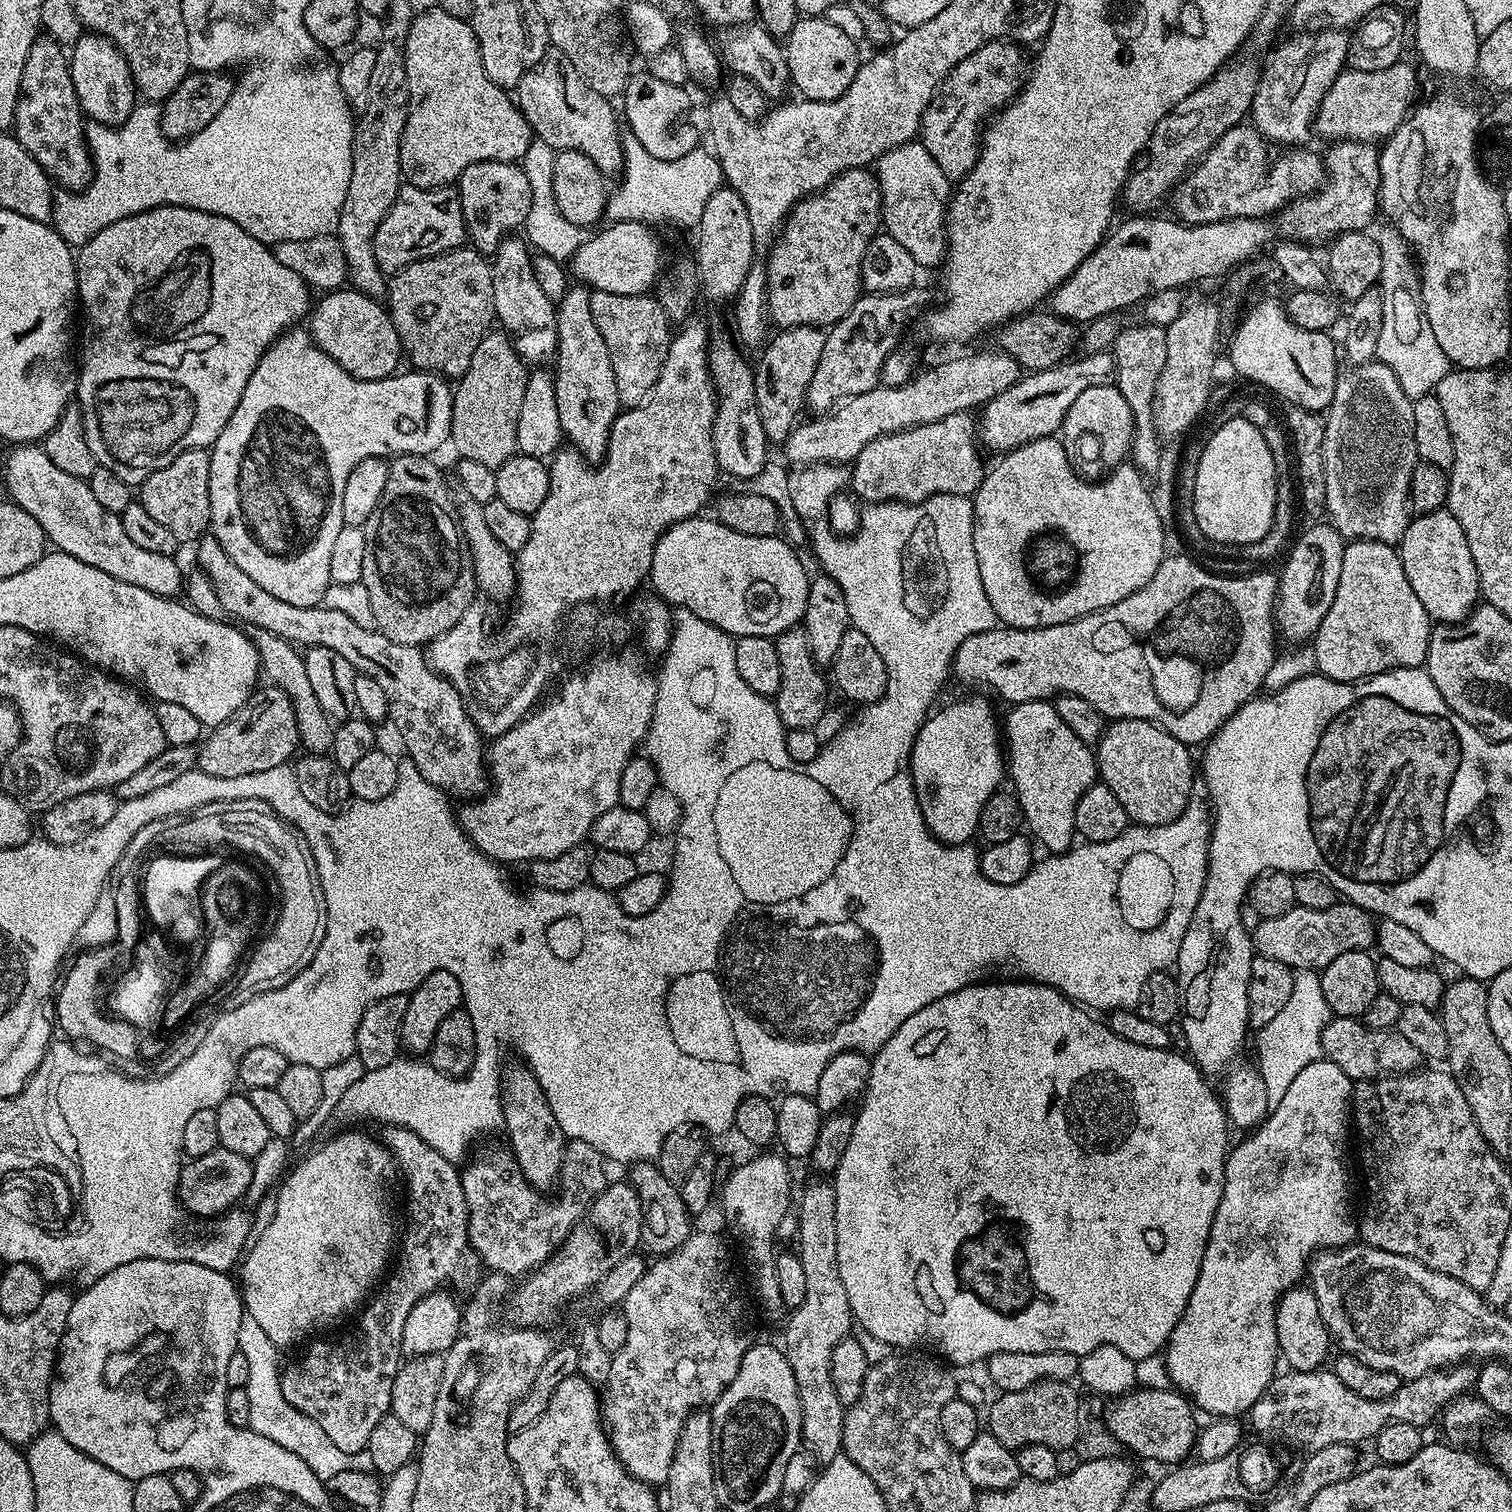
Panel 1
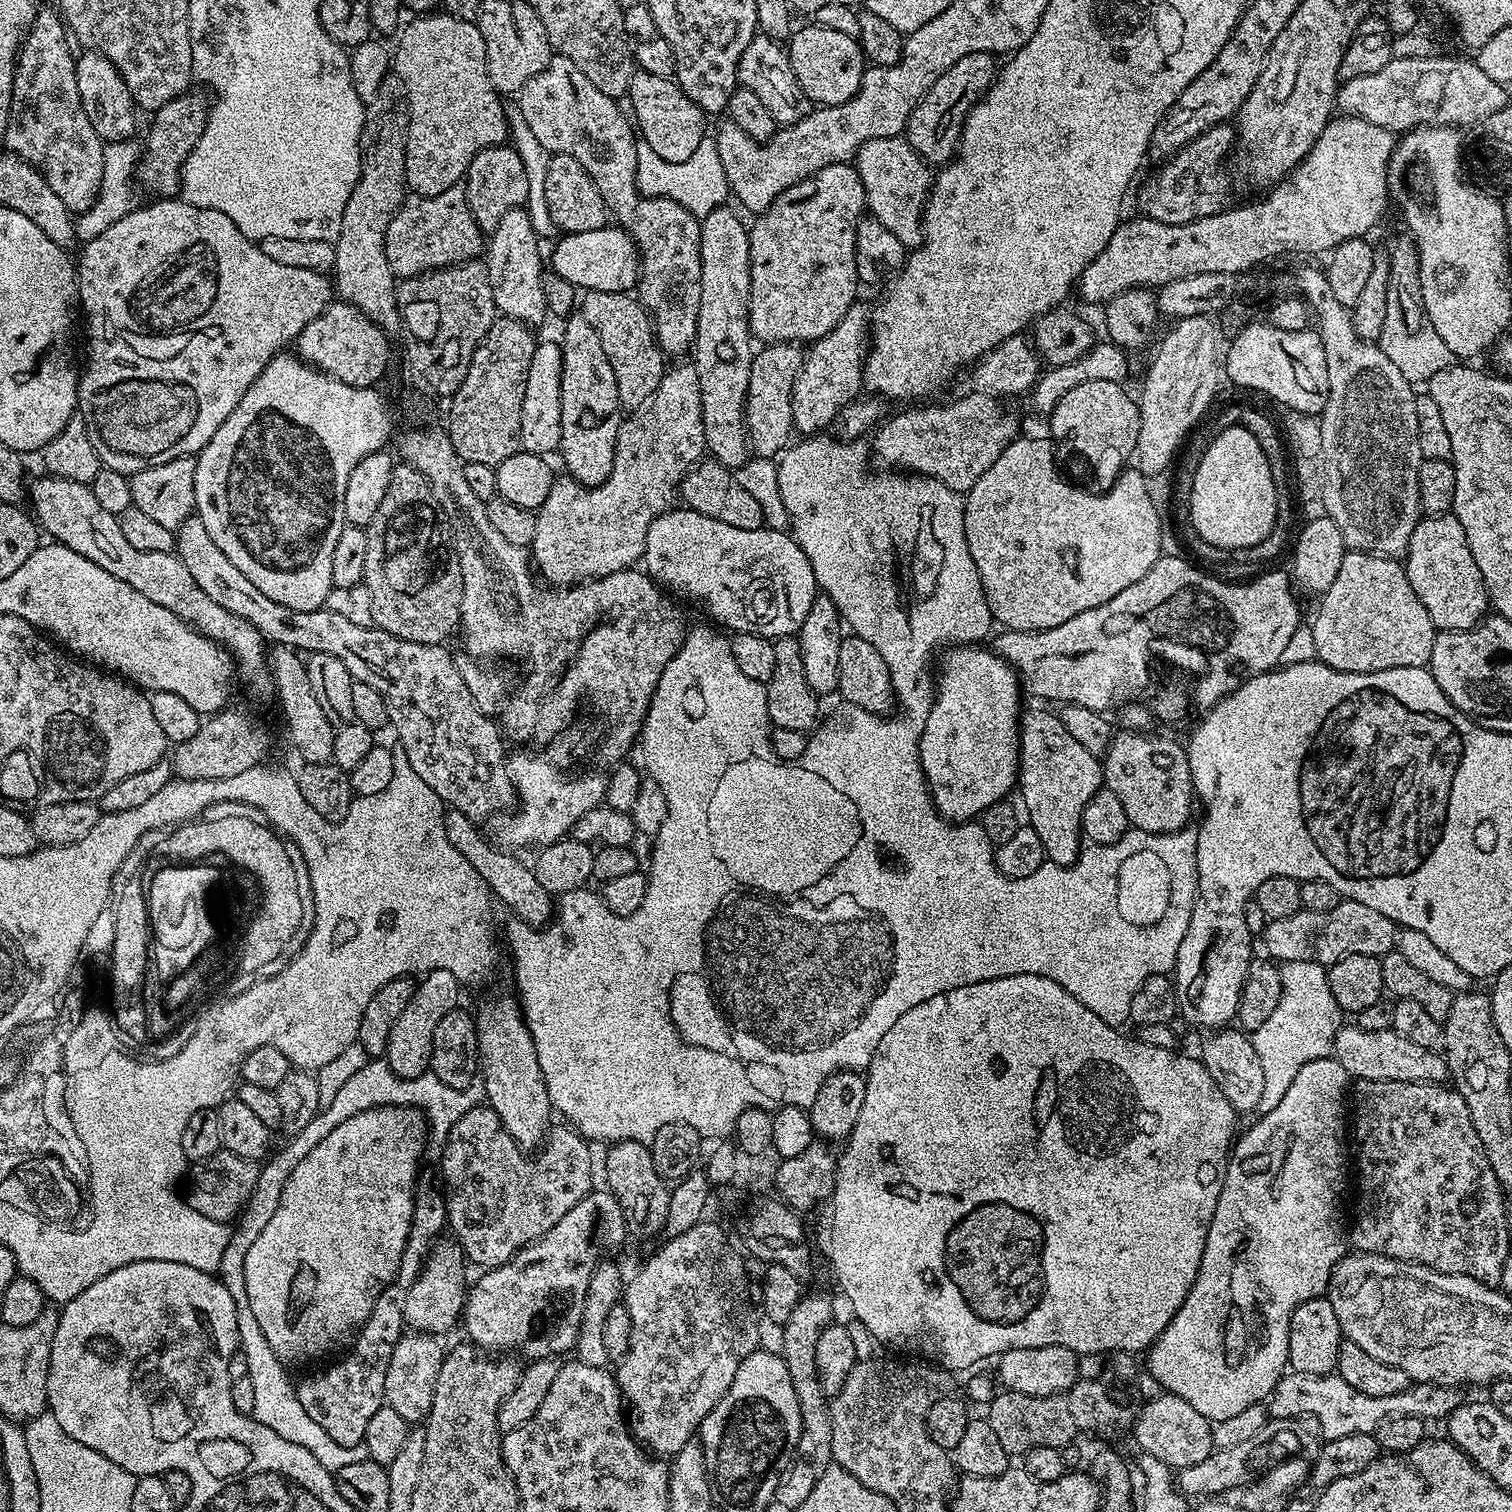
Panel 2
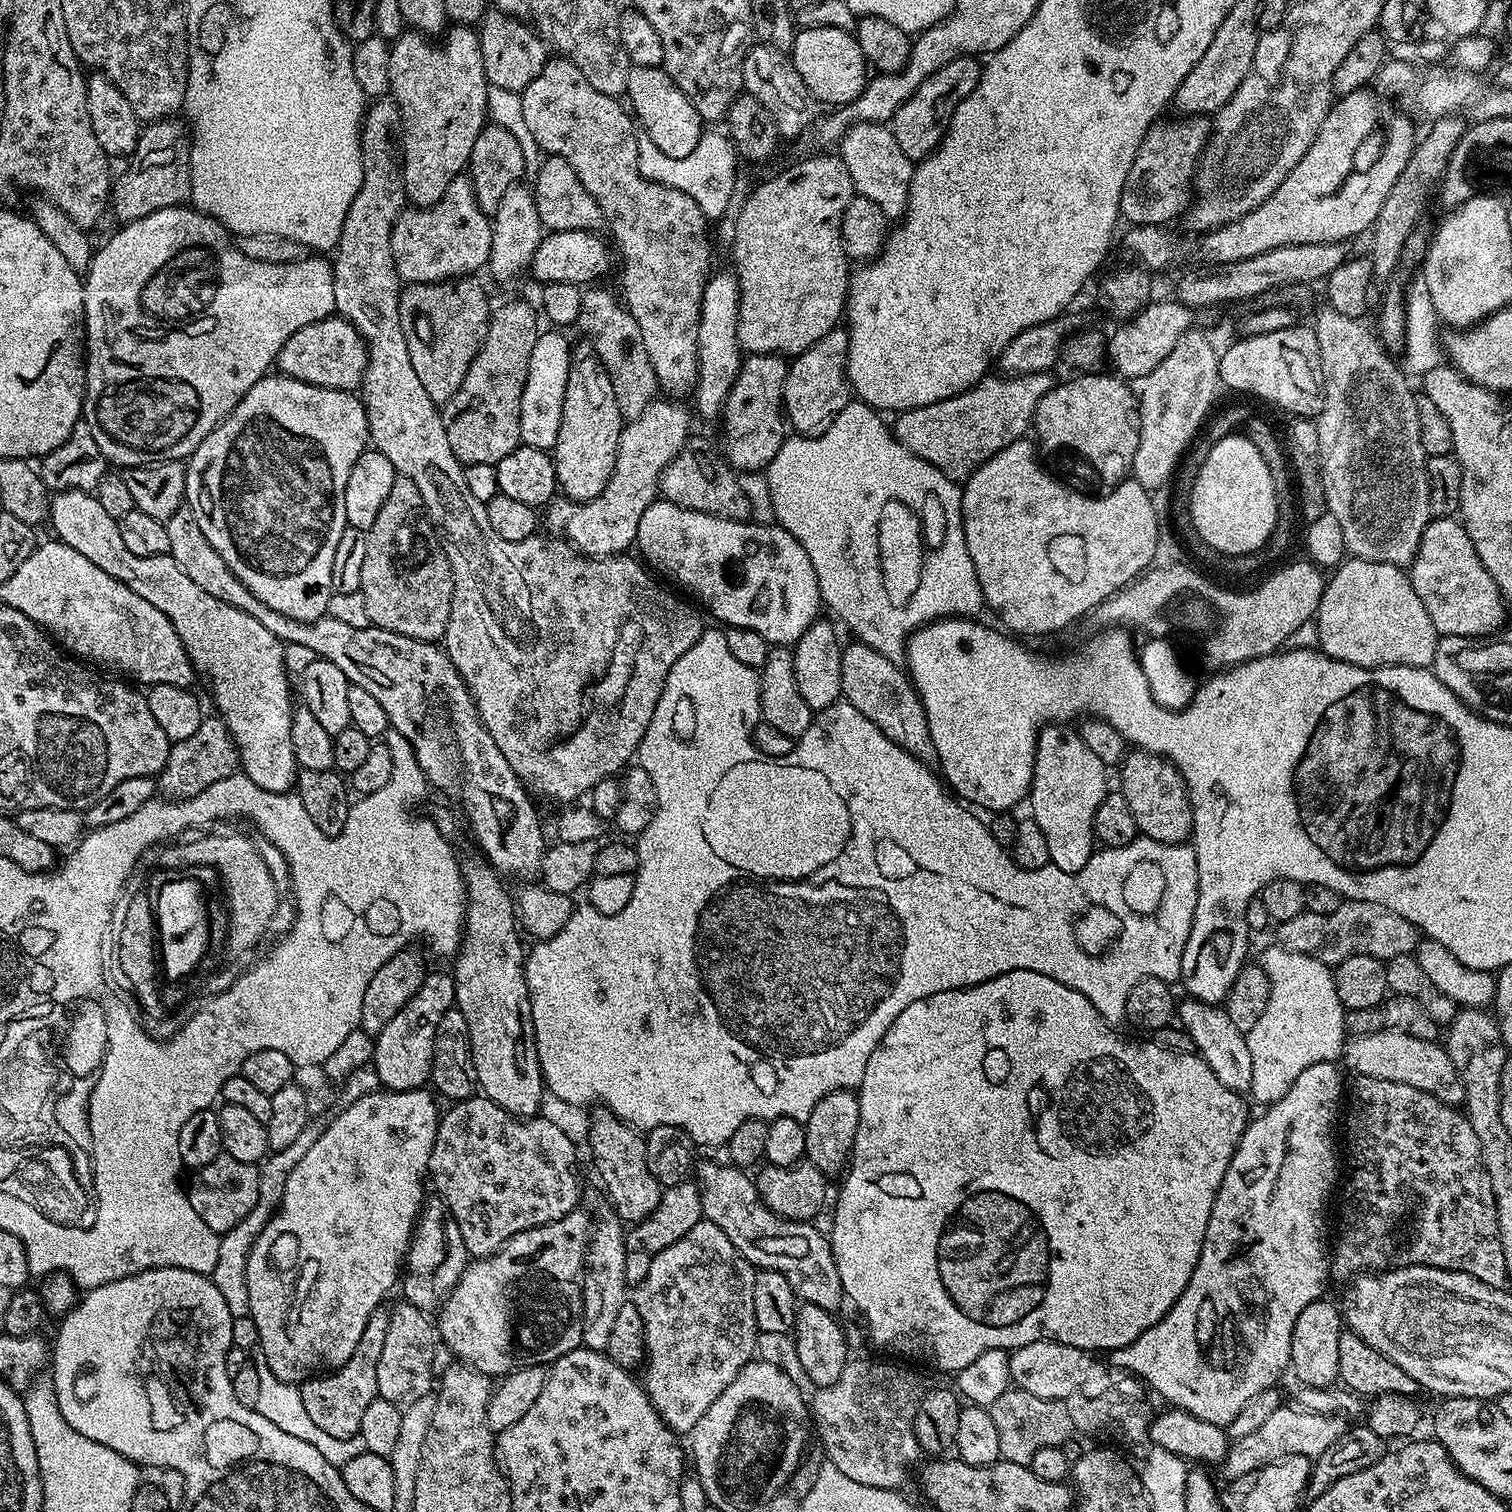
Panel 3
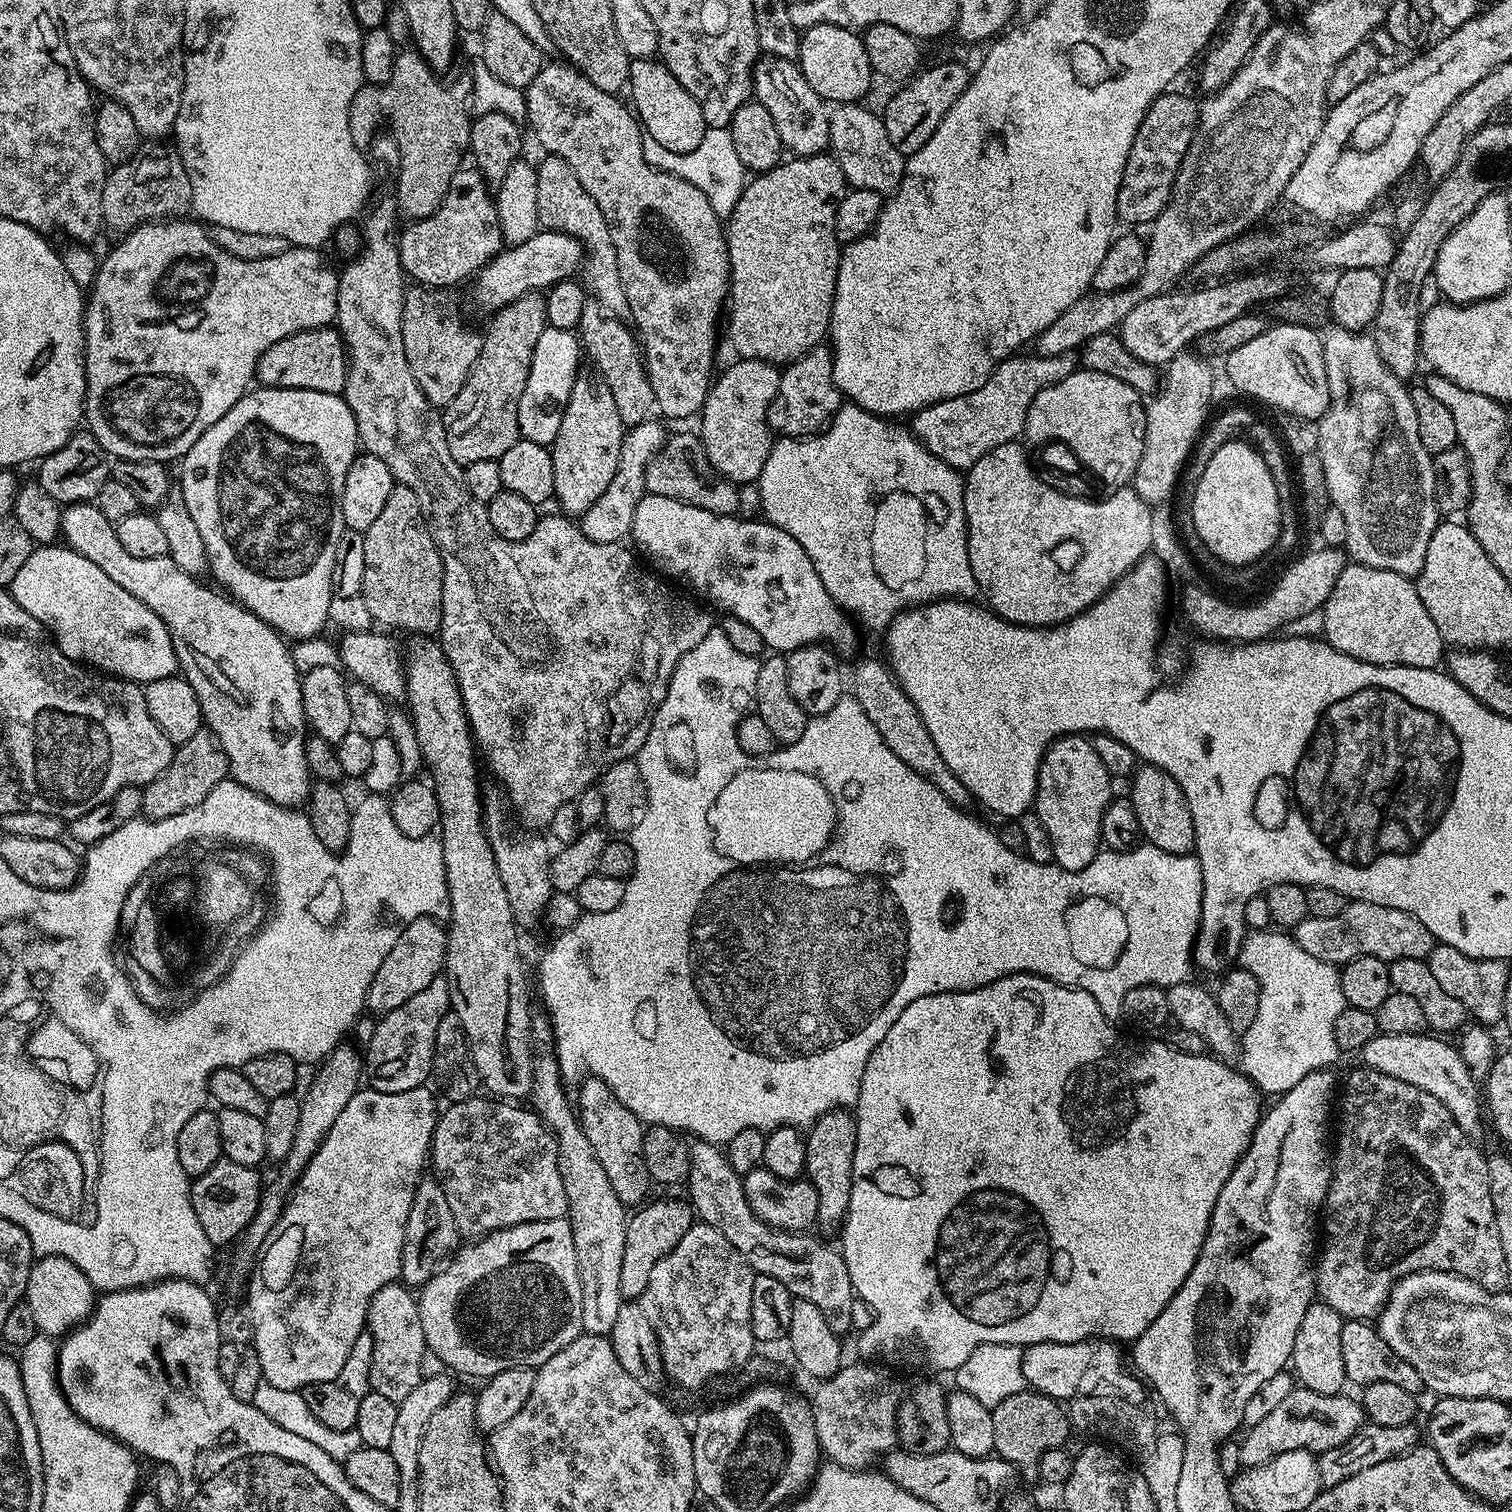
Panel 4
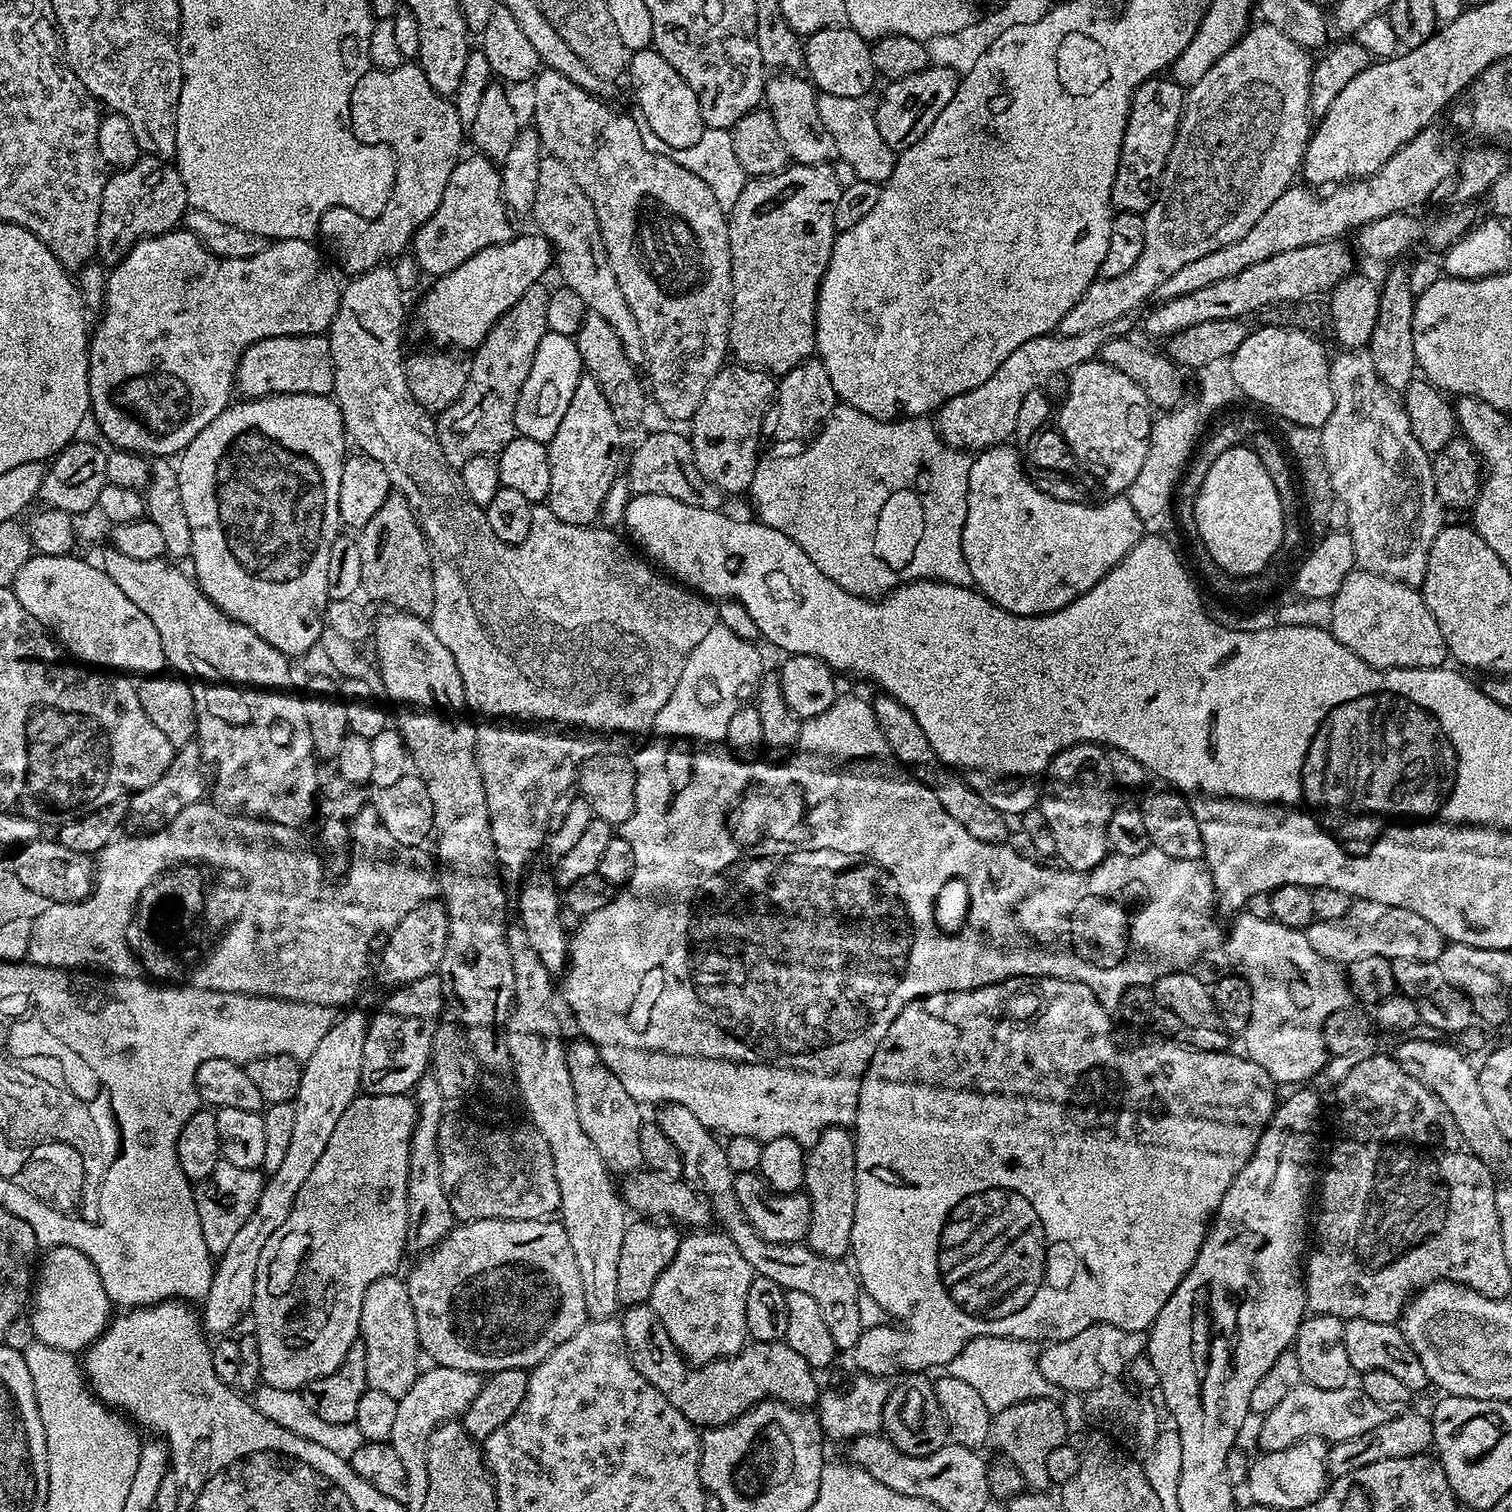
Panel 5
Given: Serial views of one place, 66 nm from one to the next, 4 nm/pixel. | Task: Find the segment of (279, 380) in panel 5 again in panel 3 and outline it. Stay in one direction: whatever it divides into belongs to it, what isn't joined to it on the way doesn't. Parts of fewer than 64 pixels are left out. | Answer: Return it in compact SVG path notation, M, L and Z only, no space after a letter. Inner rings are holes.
M339 314L318 322L310 322L286 338L286 346L278 350L275 367L279 375L330 390L355 393L363 385L368 365L368 347L358 330Z

